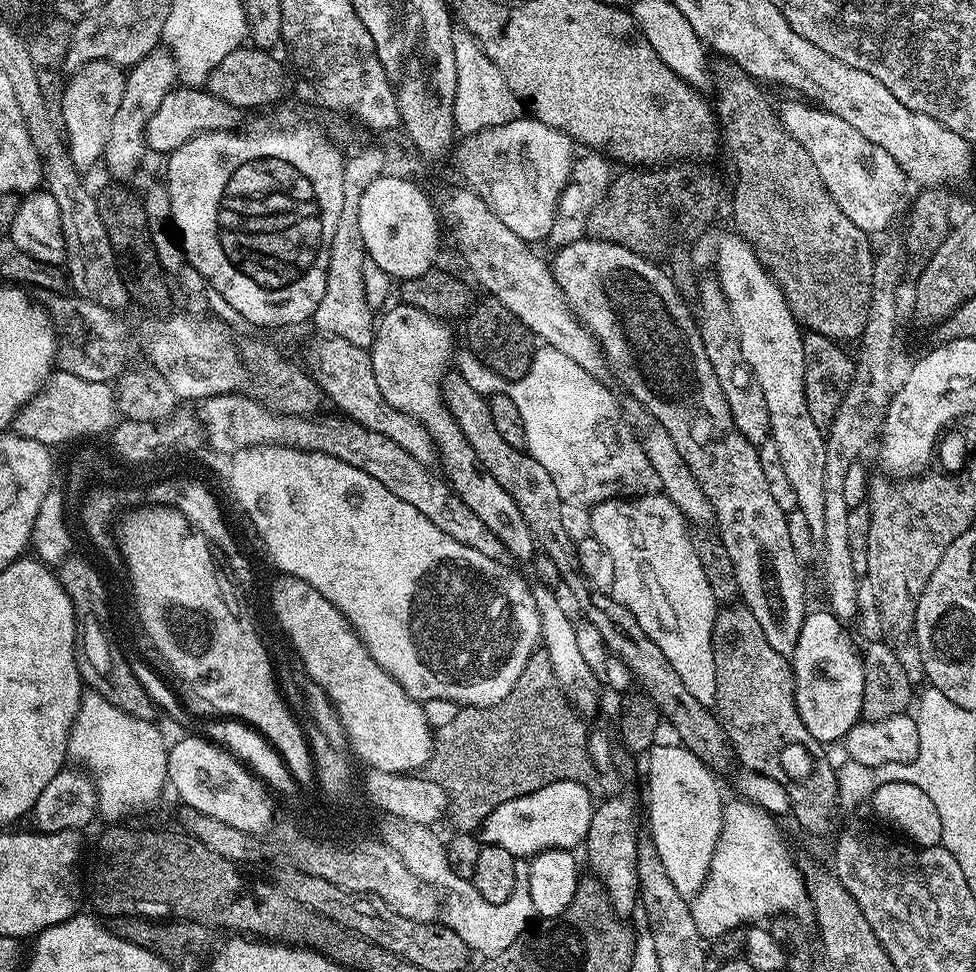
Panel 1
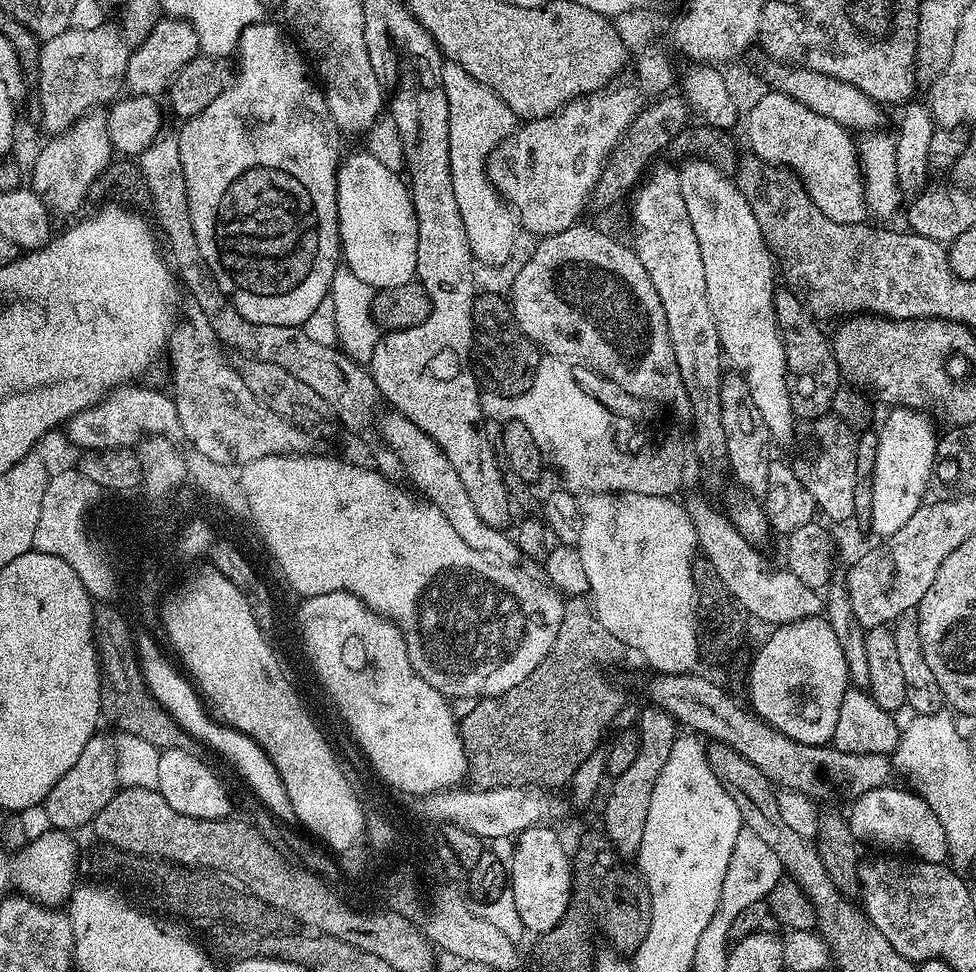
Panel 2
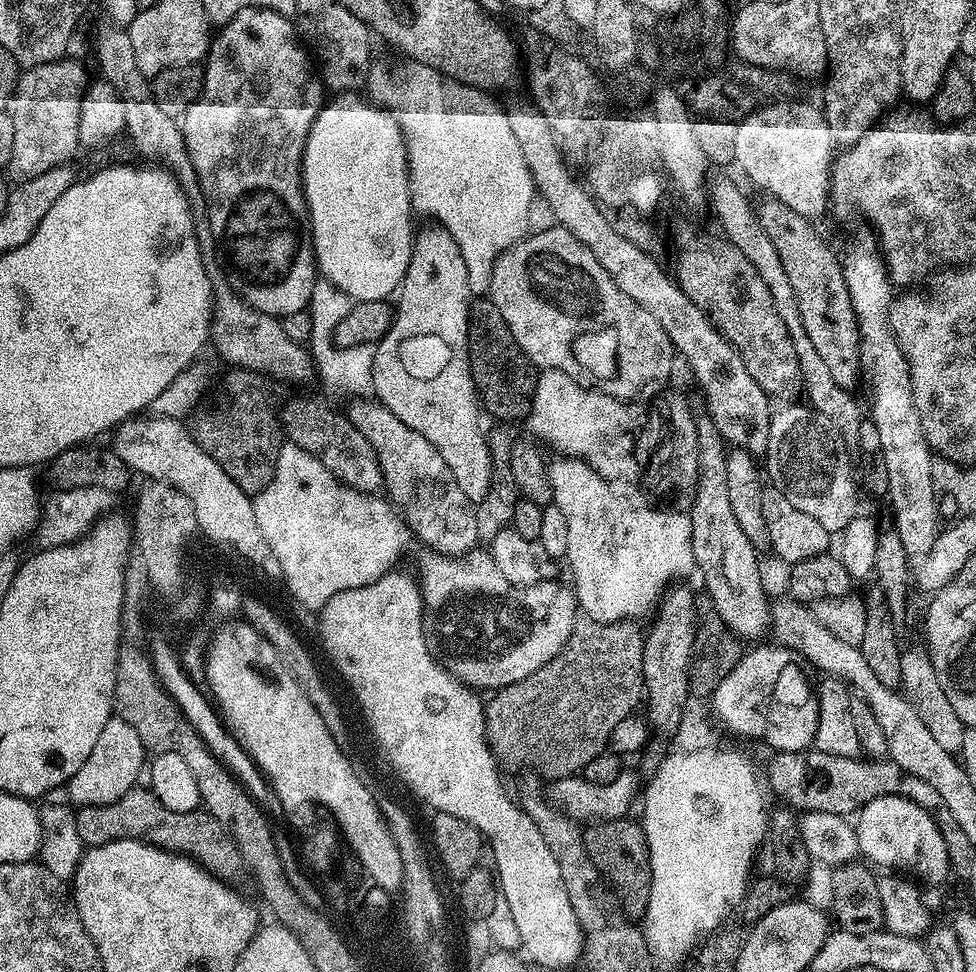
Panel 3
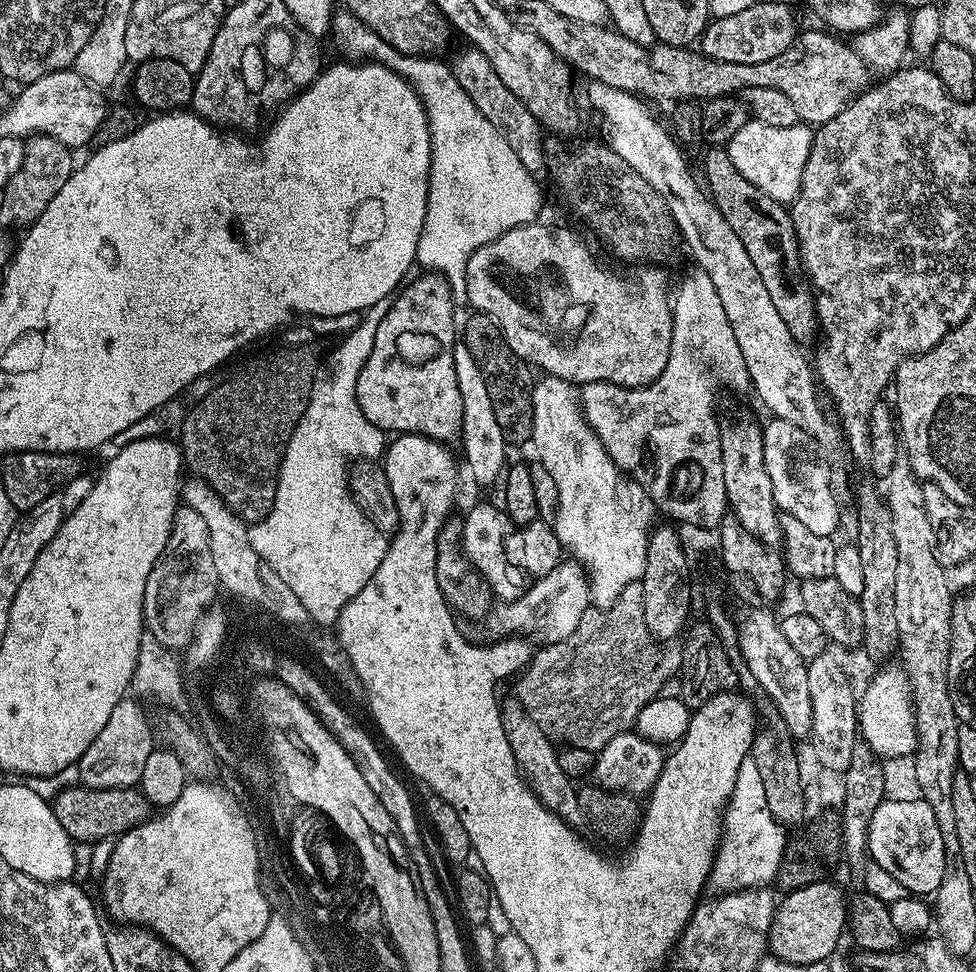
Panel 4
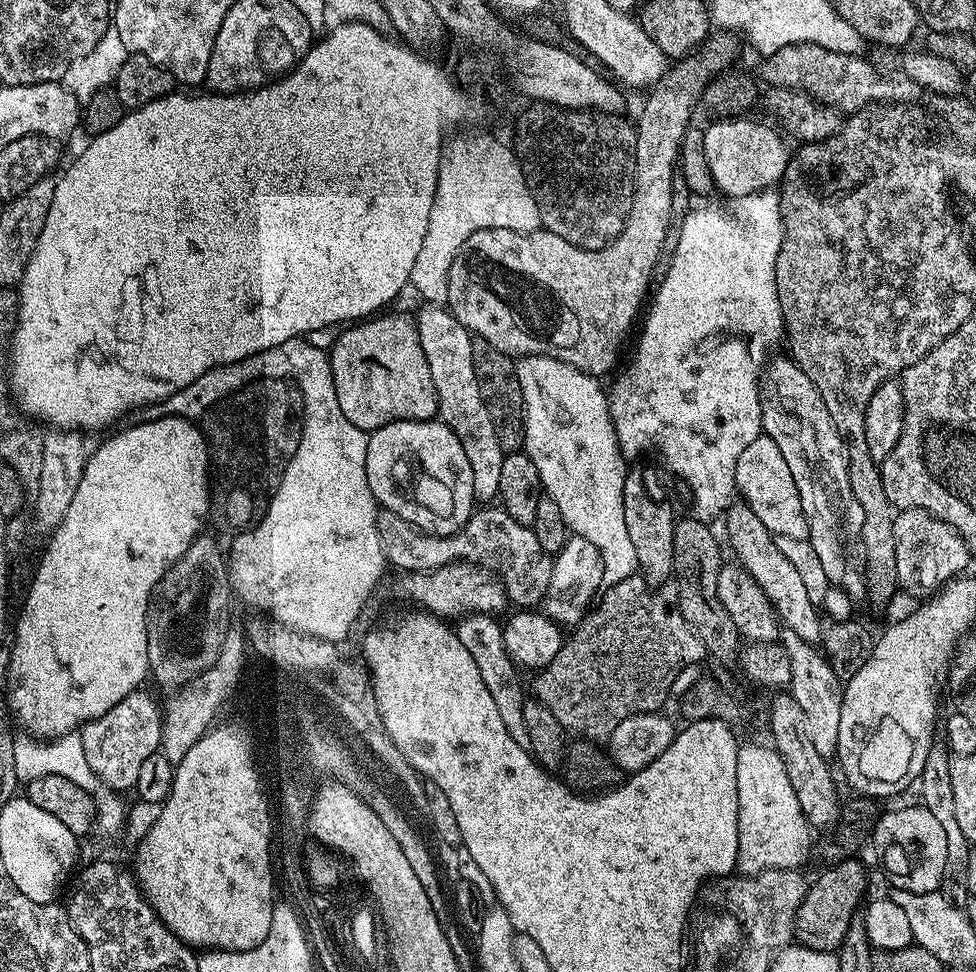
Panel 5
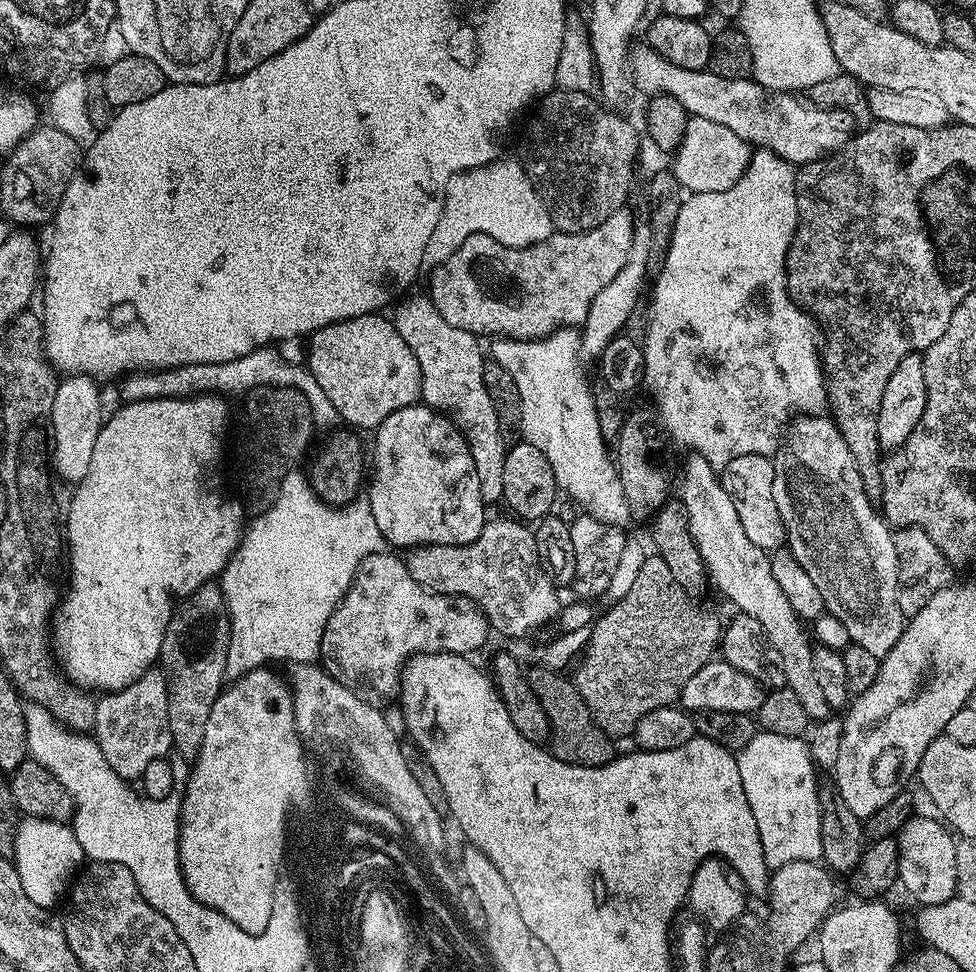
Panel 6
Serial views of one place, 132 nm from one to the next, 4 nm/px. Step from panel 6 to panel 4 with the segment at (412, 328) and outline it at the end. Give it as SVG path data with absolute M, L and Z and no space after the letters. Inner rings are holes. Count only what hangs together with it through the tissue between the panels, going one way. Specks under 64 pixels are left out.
M463 342L457 343L452 348L452 363L456 366L456 382L462 406L458 445L460 444L461 450L464 451L464 464L468 467L474 483L492 484L495 480L497 483L506 468L506 463L504 464L506 441L494 418L494 410L490 406L486 386L480 380L480 374L472 364L470 350L466 350Z

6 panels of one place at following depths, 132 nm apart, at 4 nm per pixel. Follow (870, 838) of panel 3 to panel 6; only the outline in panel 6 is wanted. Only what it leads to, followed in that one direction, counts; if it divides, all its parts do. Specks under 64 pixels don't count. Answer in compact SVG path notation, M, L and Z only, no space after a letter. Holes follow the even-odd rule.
M919 814L913 815L898 833L898 884L899 887L904 887L920 906L941 904L957 895L956 844L952 841L954 836L939 819L936 820Z

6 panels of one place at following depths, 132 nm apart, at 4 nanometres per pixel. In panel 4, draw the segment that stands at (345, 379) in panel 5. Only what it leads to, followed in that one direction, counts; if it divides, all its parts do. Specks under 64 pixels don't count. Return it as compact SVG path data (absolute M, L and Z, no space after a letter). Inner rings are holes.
M420 274L416 281L407 288L399 289L398 295L393 299L390 310L382 322L378 322L378 334L370 354L365 358L364 365L358 374L356 382L356 404L361 408L361 414L370 420L374 426L383 428L388 434L411 434L414 436L429 436L432 440L441 442L452 442L459 437L460 419L462 418L462 406L460 405L460 395L456 382L456 366L452 363L452 296L448 293L449 281L439 274Z

